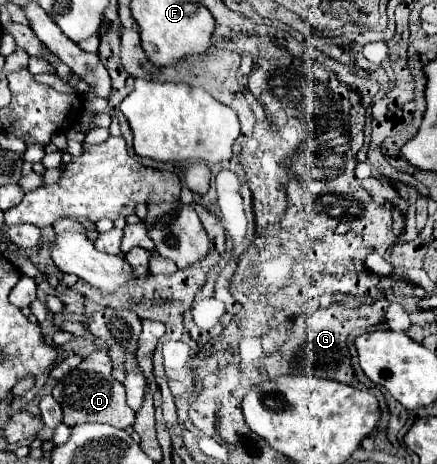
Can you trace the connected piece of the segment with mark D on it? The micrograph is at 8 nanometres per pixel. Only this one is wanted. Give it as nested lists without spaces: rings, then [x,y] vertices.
[[[94,350],[86,358],[82,358],[82,362],[72,372],[68,372],[62,380],[56,382],[52,396],[62,406],[64,412],[62,422],[66,426],[72,428],[84,422],[106,422],[112,424],[114,428],[128,428],[134,424],[136,412],[128,406],[124,386],[112,378],[110,370],[112,370],[112,362],[108,350]]]

